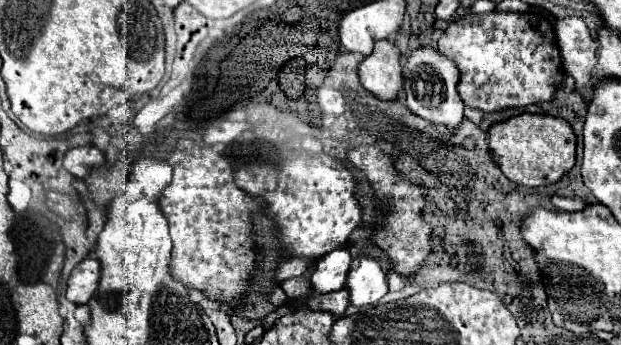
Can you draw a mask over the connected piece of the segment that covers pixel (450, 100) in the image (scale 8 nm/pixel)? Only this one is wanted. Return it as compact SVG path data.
M420 46L410 52L410 56L404 60L404 104L406 108L432 122L432 124L444 124L444 126L458 126L464 118L464 104L458 94L458 82L460 82L460 70L458 66L438 52L438 48L432 46Z

